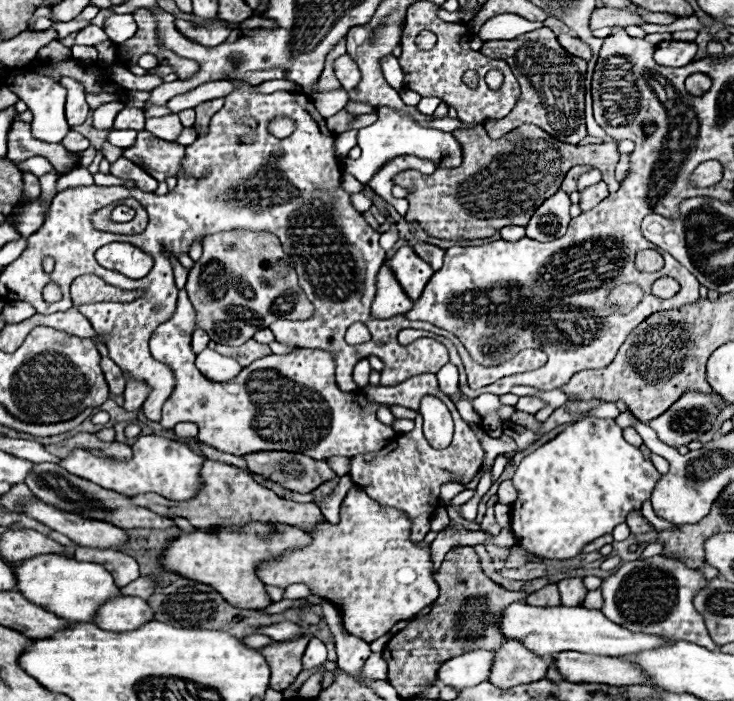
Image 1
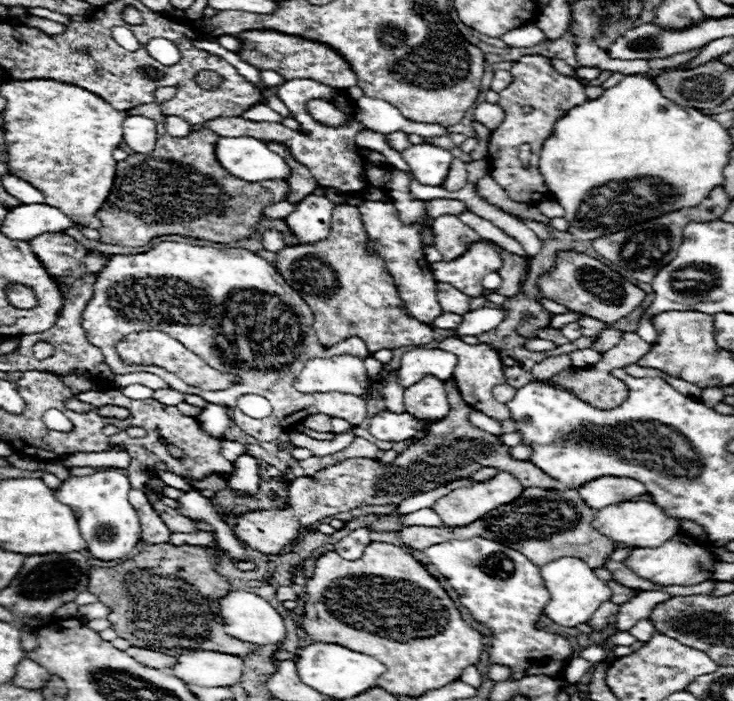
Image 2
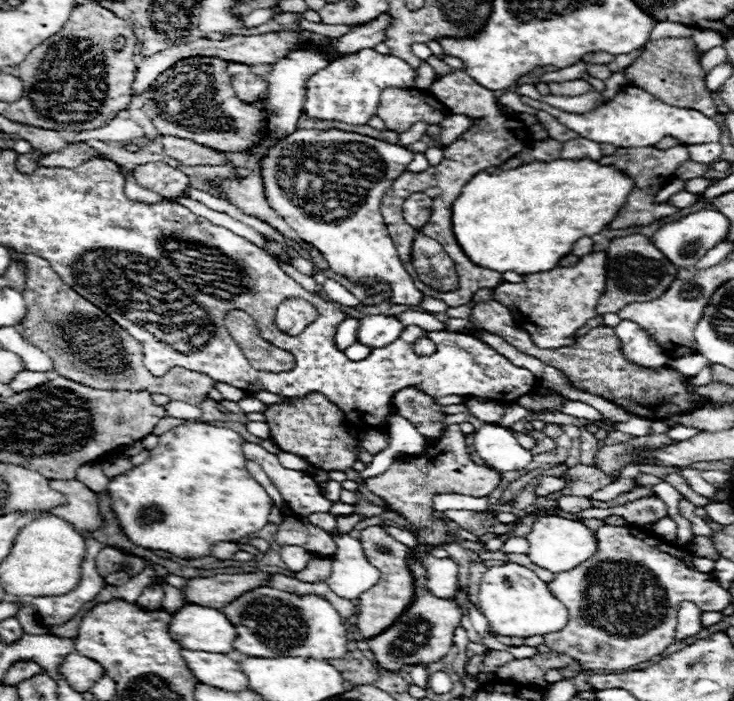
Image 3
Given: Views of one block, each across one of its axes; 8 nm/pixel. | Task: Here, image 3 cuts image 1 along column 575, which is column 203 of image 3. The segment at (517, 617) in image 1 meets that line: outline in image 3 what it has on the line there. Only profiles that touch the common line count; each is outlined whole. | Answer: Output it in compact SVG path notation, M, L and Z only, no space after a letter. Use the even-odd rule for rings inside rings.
M184 604L170 622L170 634L174 640L182 644L182 648L188 650L200 650L200 652L218 652L218 654L228 654L234 650L232 642L236 638L236 628L230 624L230 620L216 608L206 608L206 606L196 606L196 604Z

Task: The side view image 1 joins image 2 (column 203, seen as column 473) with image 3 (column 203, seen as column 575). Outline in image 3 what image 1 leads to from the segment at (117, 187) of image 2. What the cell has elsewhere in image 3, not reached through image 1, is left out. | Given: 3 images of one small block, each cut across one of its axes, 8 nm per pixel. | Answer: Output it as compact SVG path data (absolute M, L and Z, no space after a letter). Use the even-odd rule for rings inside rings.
M162 136L162 148L164 148L166 156L178 160L184 166L222 166L222 164L228 164L226 154L216 152L204 144L194 142L194 140Z

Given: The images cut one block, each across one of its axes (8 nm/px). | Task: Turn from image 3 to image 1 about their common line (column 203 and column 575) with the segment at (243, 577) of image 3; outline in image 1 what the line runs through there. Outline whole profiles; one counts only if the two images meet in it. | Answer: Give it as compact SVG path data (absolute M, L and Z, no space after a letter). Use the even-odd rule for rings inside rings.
M566 578L566 580L560 580L556 586L564 606L580 606L588 592L582 584L582 578Z

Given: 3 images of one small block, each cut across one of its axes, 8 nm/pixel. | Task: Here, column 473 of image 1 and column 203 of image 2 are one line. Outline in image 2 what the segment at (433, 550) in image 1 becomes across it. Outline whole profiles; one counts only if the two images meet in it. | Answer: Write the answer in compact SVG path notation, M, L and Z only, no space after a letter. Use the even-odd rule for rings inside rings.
M194 532L194 534L171 534L170 544L174 546L210 546L214 542L212 532Z

